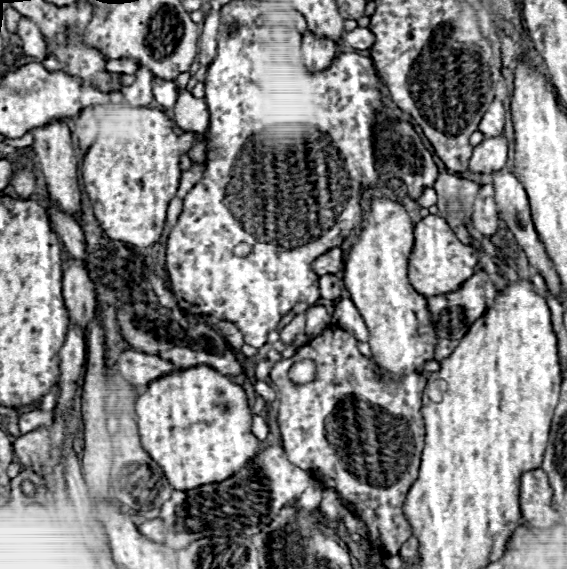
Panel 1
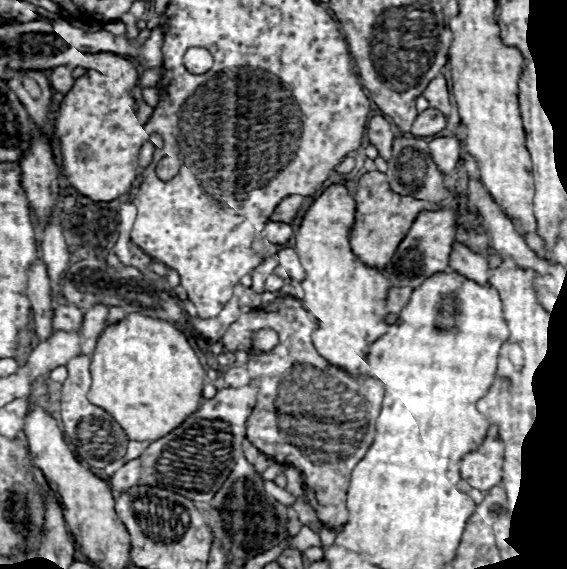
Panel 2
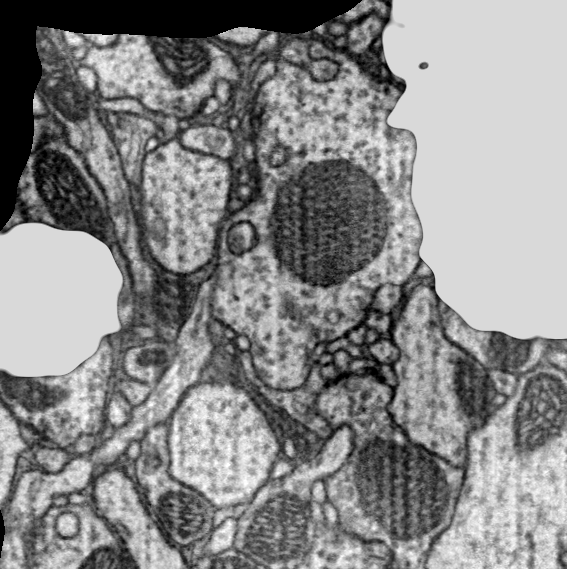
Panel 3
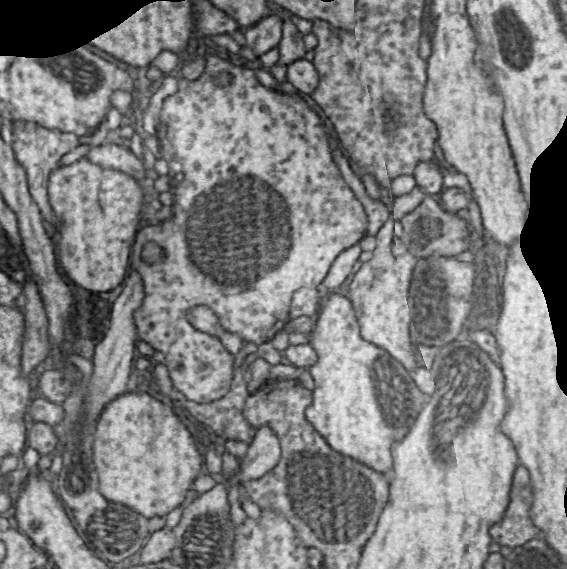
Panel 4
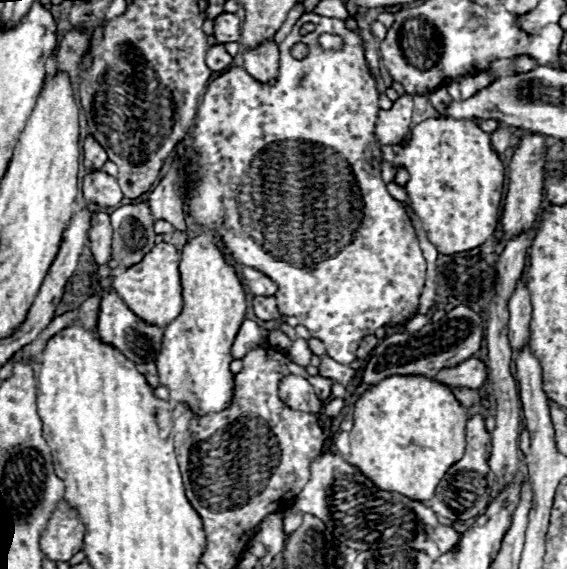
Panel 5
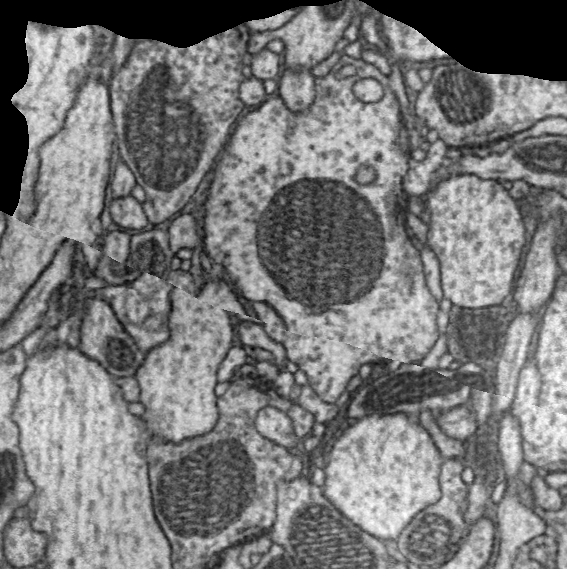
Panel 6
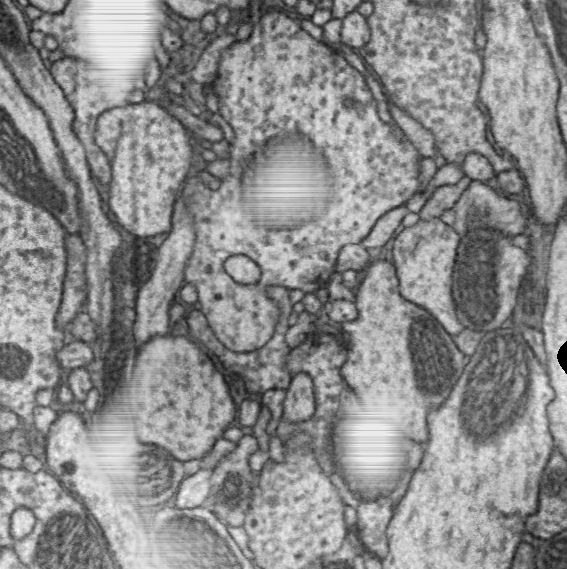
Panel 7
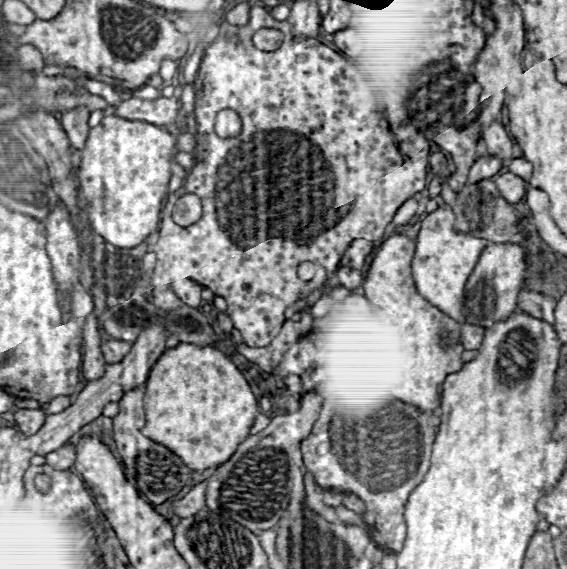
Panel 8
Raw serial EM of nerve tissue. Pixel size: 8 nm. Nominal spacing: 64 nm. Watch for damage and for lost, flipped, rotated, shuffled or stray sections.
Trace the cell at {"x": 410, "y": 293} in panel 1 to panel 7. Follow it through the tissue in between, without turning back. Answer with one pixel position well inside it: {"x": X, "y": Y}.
{"x": 401, "y": 363}

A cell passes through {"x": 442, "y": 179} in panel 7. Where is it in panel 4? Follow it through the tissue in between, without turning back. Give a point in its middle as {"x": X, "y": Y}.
{"x": 405, "y": 184}

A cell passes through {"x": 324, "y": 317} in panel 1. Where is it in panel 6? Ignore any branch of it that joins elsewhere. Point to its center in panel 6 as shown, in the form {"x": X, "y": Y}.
{"x": 268, "y": 372}

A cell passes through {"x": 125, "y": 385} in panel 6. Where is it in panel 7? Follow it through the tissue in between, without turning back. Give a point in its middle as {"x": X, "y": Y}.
{"x": 468, "y": 341}

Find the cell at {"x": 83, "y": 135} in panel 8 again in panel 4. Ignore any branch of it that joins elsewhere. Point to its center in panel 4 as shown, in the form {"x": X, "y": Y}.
{"x": 39, "y": 151}

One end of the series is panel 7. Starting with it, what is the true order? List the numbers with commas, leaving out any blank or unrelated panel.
7, 4, 3, 8, 2, 6, 5, 1

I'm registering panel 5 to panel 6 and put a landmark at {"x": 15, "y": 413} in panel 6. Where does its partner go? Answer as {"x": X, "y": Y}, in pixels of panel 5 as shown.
{"x": 37, "y": 409}

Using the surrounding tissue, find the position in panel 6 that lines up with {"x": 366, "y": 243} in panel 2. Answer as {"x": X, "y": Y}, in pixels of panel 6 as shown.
{"x": 160, "y": 334}

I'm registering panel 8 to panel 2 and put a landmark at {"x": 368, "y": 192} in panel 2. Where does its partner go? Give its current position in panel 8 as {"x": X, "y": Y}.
{"x": 433, "y": 233}

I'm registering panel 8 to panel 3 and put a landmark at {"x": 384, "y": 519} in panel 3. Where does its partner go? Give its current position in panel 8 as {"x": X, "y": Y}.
{"x": 359, "y": 474}

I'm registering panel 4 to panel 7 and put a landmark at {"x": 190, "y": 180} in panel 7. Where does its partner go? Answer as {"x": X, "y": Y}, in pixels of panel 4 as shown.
{"x": 143, "y": 232}

